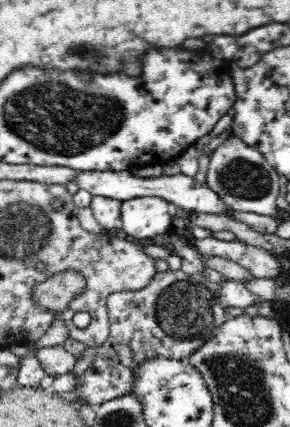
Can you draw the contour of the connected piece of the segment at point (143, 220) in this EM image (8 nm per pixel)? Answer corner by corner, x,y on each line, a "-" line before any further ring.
138,196
121,204
121,228
134,241
160,241
169,230
169,202
161,196

